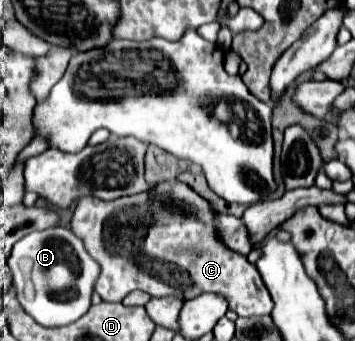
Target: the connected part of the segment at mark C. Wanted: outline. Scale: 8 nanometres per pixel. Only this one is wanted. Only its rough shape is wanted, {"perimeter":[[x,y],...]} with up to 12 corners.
{"perimeter":[[179,180],[81,196],[71,230],[121,302],[225,296],[267,314],[267,288]]}

